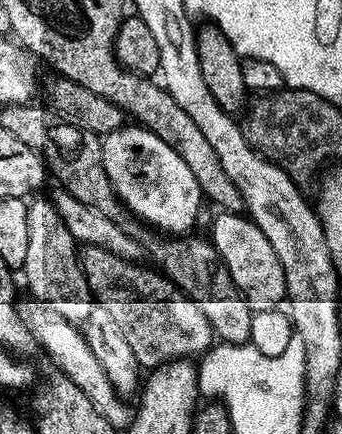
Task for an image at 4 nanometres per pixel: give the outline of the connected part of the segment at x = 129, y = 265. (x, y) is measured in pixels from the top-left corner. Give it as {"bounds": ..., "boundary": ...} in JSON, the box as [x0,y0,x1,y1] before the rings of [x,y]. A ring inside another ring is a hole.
{"bounds":[78,245,212,369],"boundary":[[[86,245],[78,253],[78,258],[90,295],[109,310],[121,334],[129,341],[133,358],[137,358],[144,369],[159,368],[171,360],[199,358],[212,347],[209,318],[205,318],[201,306],[197,306],[197,302],[189,299],[161,271],[151,266],[146,268],[143,262],[126,261],[99,245]]]}

